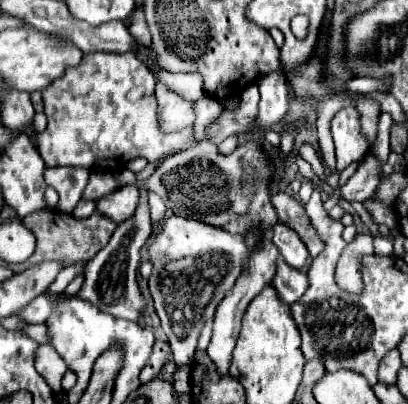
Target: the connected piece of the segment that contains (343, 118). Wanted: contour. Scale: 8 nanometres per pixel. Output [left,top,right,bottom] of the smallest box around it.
[331,107,369,172]

